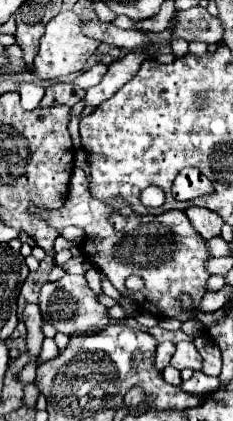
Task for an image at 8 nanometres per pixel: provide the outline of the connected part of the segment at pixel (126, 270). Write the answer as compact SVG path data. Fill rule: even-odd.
M75 169L71 177L71 193L66 199L65 205L58 210L43 211L37 207L31 207L31 213L39 215L43 221L47 221L55 229L63 229L66 226L77 226L85 229L85 239L81 243L83 257L91 263L95 263L115 285L115 289L121 295L127 295L125 279L131 275L137 275L143 279L143 311L159 317L175 317L179 321L187 321L191 315L191 309L183 309L179 297L189 295L193 297L195 307L203 299L203 285L209 279L209 273L203 269L205 259L209 259L205 241L193 231L189 219L183 215L183 211L169 211L159 215L137 215L131 211L131 205L123 197L113 197L109 201L101 201L91 195L87 177L83 169ZM117 209L119 213L125 213L127 225L123 231L115 231L109 223L109 213Z

